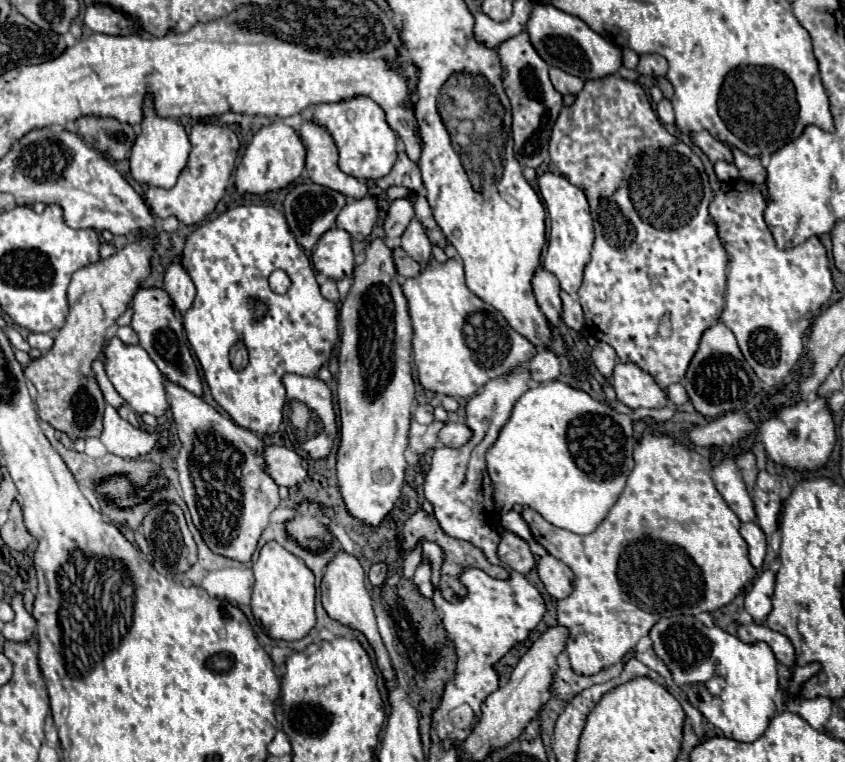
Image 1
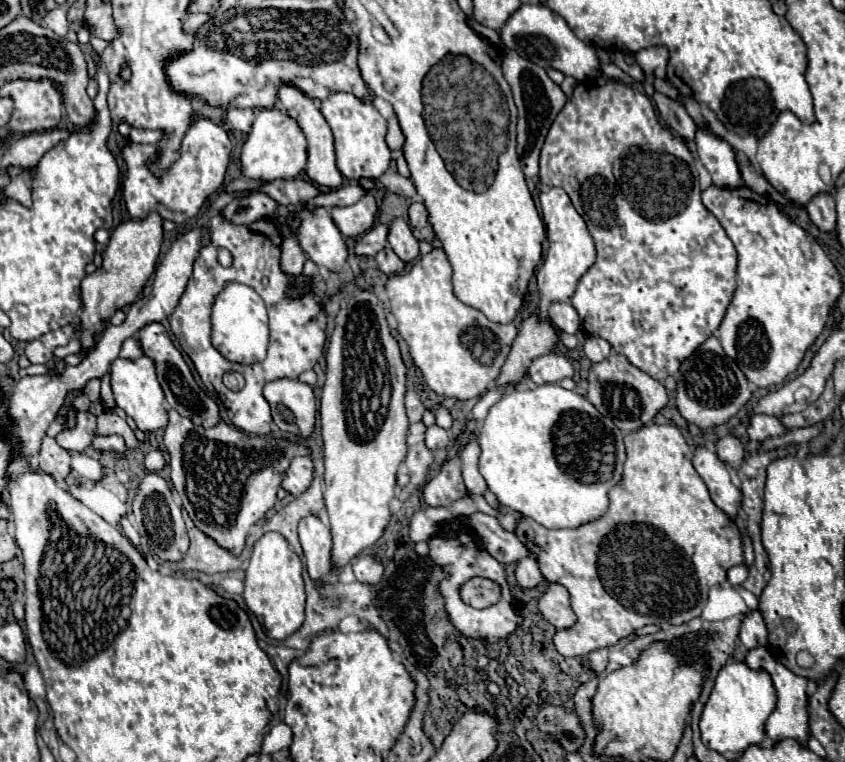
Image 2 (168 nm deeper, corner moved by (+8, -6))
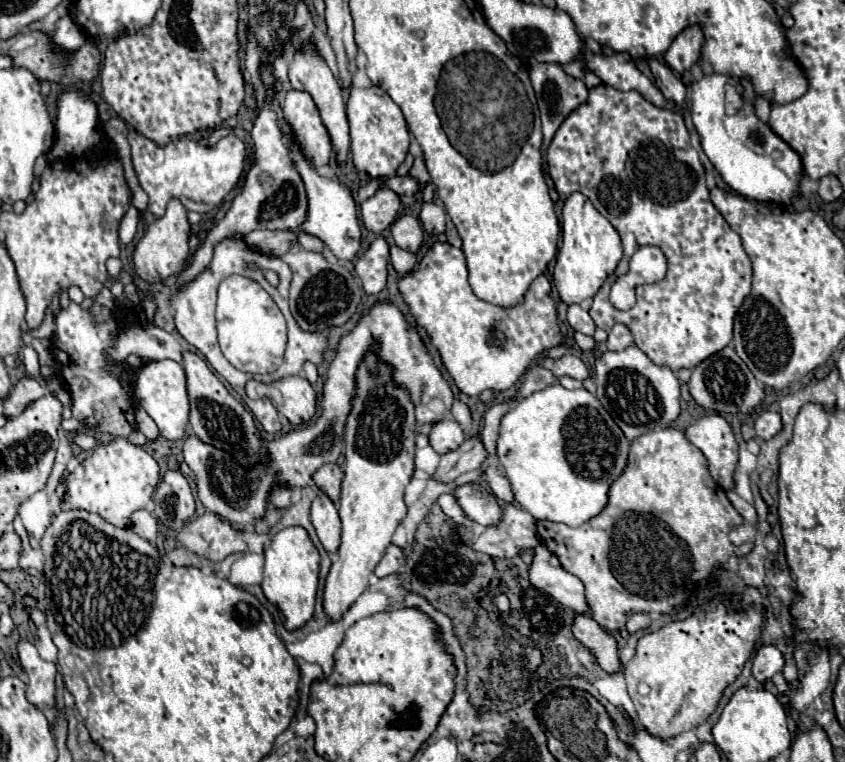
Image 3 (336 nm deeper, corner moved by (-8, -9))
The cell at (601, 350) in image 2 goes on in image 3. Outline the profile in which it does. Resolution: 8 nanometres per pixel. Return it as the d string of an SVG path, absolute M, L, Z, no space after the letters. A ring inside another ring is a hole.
M616 323L616 325L612 327L612 331L608 333L608 341L606 341L606 345L608 345L610 351L626 349L626 347L632 345L632 343L634 343L634 341L632 341L630 329L628 329L626 325L620 325L620 323Z

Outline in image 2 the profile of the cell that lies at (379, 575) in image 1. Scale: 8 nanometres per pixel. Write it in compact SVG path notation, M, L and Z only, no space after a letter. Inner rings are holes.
M366 554L366 556L360 556L354 560L354 574L358 578L358 582L364 582L364 584L370 584L370 586L376 586L380 580L382 580L382 564L376 556L372 554Z

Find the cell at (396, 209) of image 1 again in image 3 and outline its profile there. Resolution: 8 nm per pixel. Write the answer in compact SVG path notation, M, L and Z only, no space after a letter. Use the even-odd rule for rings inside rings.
M378 237L370 249L356 261L354 269L362 281L362 289L368 295L378 295L386 285L386 263L388 263L388 243Z

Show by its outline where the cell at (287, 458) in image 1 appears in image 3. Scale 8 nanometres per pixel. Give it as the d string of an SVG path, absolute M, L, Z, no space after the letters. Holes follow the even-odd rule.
M328 463L322 469L318 469L314 475L316 487L320 491L324 491L334 503L338 503L338 499L340 499L342 479L344 479L344 473L342 473L342 467L338 463Z

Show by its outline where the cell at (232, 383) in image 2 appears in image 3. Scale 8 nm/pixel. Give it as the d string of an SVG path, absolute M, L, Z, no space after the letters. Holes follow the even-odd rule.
M300 375L282 377L266 384L250 380L246 384L246 393L252 399L268 397L278 413L286 415L292 425L308 423L316 413L316 391L308 379Z

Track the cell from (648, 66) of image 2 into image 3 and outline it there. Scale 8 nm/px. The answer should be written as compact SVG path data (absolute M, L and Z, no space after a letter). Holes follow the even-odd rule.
M688 25L670 49L664 53L664 61L676 71L676 73L686 73L698 59L700 59L700 49L704 43L704 33L700 25Z

